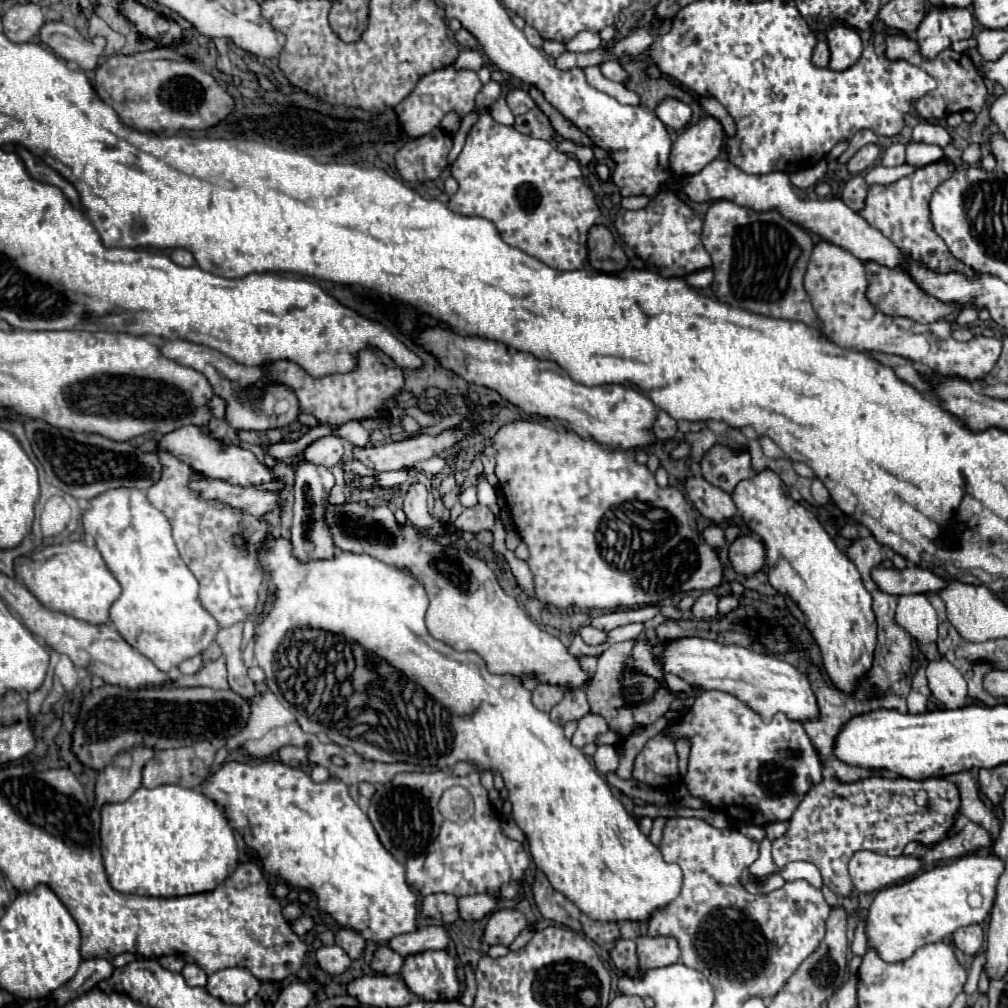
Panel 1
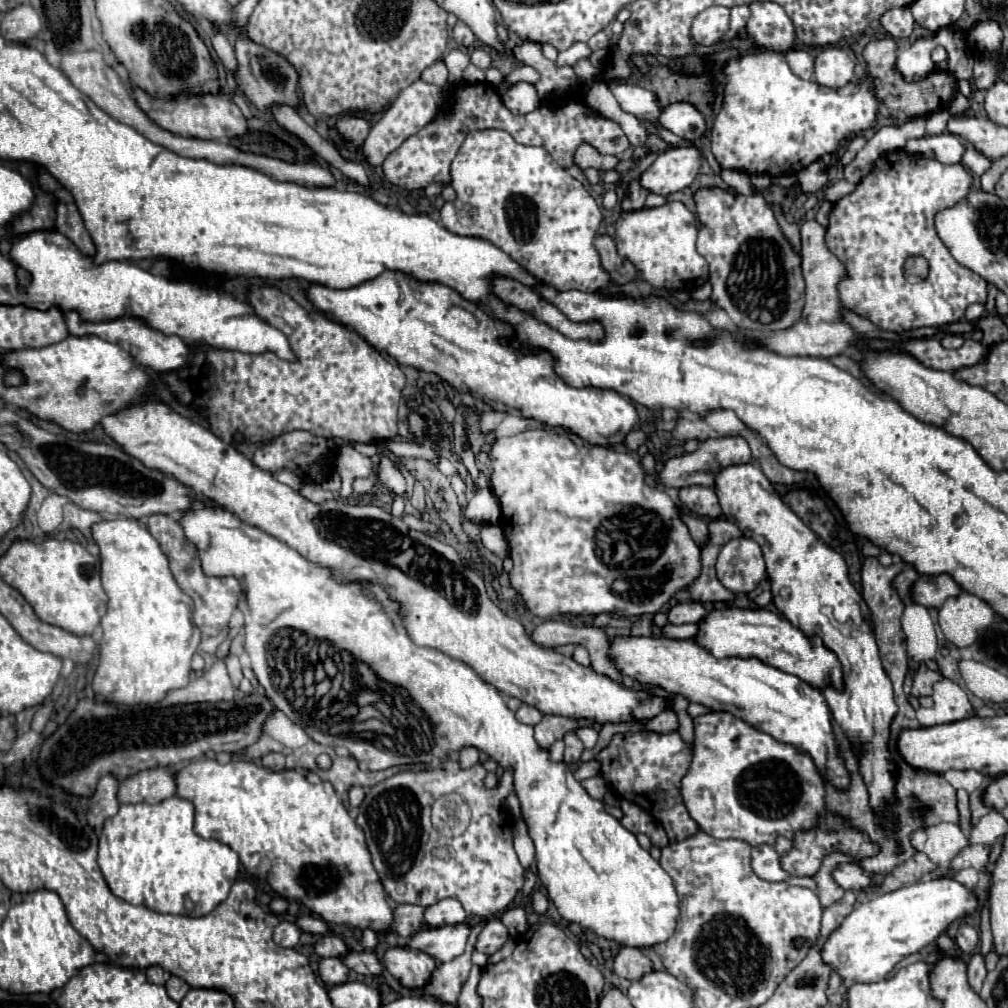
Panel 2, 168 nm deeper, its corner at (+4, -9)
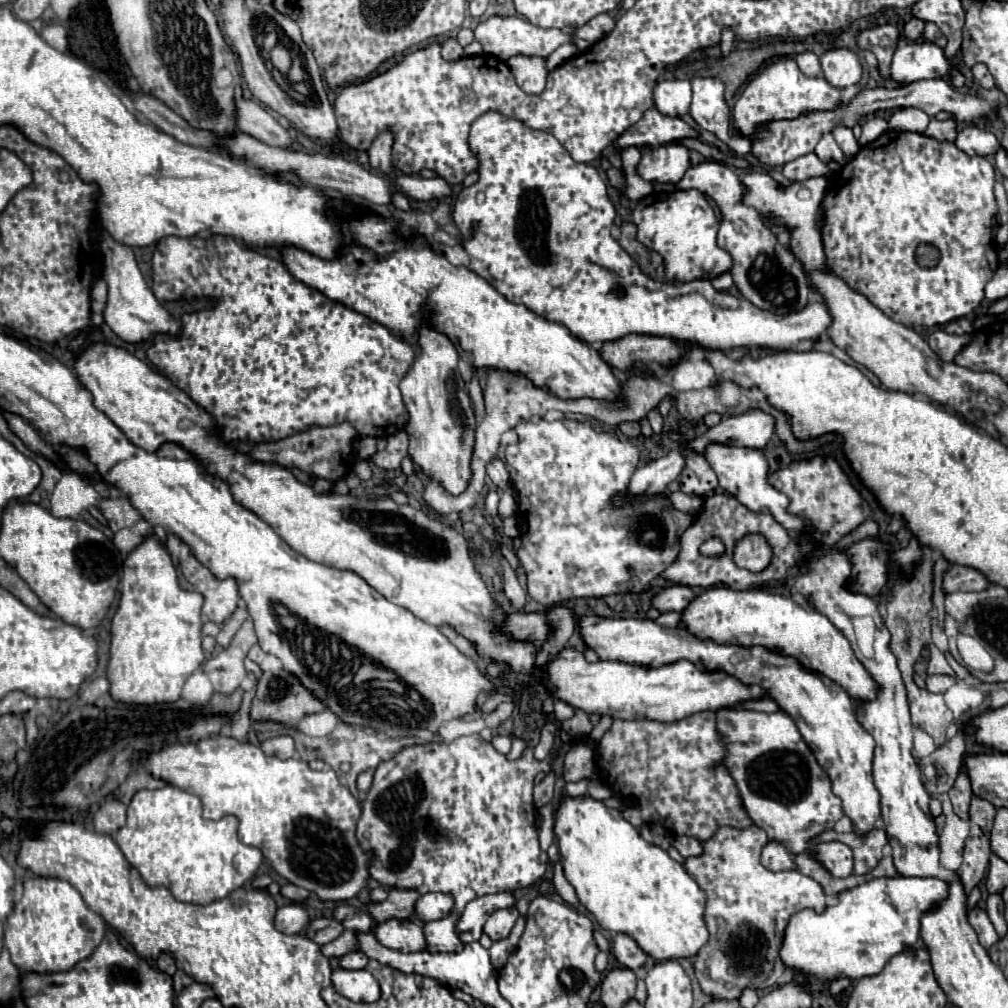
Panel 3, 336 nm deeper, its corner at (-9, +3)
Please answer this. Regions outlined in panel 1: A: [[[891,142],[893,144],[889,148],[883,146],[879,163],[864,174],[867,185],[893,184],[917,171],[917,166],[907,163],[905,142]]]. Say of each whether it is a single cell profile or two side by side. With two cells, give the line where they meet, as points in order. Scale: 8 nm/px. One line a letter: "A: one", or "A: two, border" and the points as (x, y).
A: two, border (879, 161), (882, 165), (888, 166), (906, 163)

